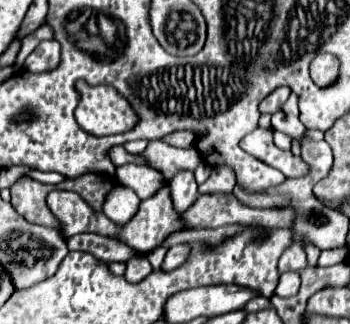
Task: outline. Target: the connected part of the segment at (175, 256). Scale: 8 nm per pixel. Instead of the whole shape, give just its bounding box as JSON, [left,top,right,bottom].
[162,245,190,271]

